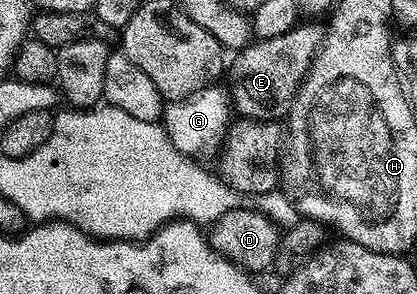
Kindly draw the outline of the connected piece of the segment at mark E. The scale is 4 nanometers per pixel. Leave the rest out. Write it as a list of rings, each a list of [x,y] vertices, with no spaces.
[[[298,23],[291,31],[275,35],[275,39],[257,39],[236,54],[227,69],[228,100],[236,116],[250,121],[285,119],[292,107],[293,98],[308,72],[311,58],[321,44],[322,26],[317,23]]]

